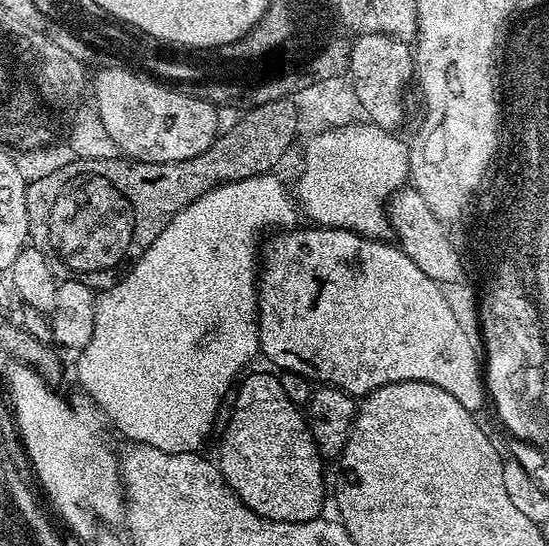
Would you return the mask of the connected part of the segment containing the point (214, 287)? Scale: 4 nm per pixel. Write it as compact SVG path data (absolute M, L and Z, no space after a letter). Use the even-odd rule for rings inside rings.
M272 172L272 173L267 173L267 174L260 174L260 175L259 175L259 176L251 176L251 177L250 177L250 178L248 178L248 179L247 179L247 180L239 180L239 181L238 181L238 182L224 182L224 183L223 183L223 184L222 184L222 185L221 185L221 186L216 186L216 188L214 188L214 189L213 189L213 190L212 190L212 191L211 191L211 192L207 192L207 193L206 193L206 194L204 194L204 195L203 195L203 196L199 196L199 197L198 197L198 198L196 198L196 200L195 200L195 201L193 201L193 203L192 203L192 204L191 204L191 205L189 205L189 206L185 206L185 207L184 207L184 208L182 208L182 209L181 209L181 211L180 211L180 212L179 212L179 213L177 213L177 214L176 214L176 216L174 216L174 217L173 217L173 218L172 218L172 219L171 219L171 220L170 220L170 221L169 221L169 223L168 223L168 224L166 224L166 226L165 226L165 227L164 227L164 228L163 228L163 232L159 232L159 236L158 236L158 237L157 237L157 238L156 238L156 239L155 239L155 241L154 241L154 242L153 242L153 243L152 243L152 245L151 245L151 246L149 246L149 247L148 247L148 248L147 248L147 252L143 252L143 256L142 256L142 257L141 257L141 258L140 258L140 260L138 260L138 261L137 261L137 262L135 262L135 263L133 263L133 265L132 265L132 266L130 266L130 267L129 267L129 269L128 269L128 271L127 271L127 273L126 273L126 274L125 274L125 275L124 275L124 276L122 276L122 277L120 277L120 278L118 278L118 279L117 279L117 283L116 283L116 284L115 284L115 285L113 285L113 287L112 287L112 288L110 288L110 290L103 290L103 291L100 291L100 293L98 293L98 294L97 294L97 295L96 295L96 300L97 300L97 303L96 303L96 304L95 304L95 332L91 332L91 341L90 341L90 342L88 342L88 344L86 344L86 346L85 346L85 347L84 347L84 348L82 348L82 349L81 349L81 351L79 351L79 353L78 353L78 354L77 354L77 355L76 355L76 358L77 358L77 378L78 378L78 380L79 380L79 381L81 381L81 386L82 386L82 388L83 388L83 389L85 389L85 390L82 390L82 391L84 391L84 393L85 393L85 394L86 394L86 395L88 395L88 397L90 397L90 398L92 398L92 399L93 399L93 401L94 401L94 402L96 402L96 404L97 404L97 406L98 406L98 407L100 407L100 409L101 409L101 410L102 410L102 411L104 411L104 413L105 413L105 415L106 415L106 417L107 417L107 418L108 418L108 421L109 421L109 422L110 422L110 423L111 423L111 426L112 426L112 429L113 429L113 430L114 430L114 431L116 431L116 433L117 433L117 430L118 430L118 432L119 432L119 433L121 433L121 434L122 434L122 436L123 436L123 437L125 437L125 438L129 438L129 439L125 439L125 440L128 440L128 441L129 441L129 442L130 442L130 443L133 443L133 444L136 444L136 443L139 443L139 442L142 442L142 443L143 443L143 444L147 444L147 445L148 445L148 446L150 446L150 447L151 447L151 448L159 448L159 452L171 452L171 453L172 453L172 454L191 454L191 453L194 453L194 452L197 452L197 451L200 451L200 450L201 450L201 449L202 449L202 448L201 448L201 447L200 447L200 446L201 446L201 445L203 445L203 444L204 444L204 442L205 442L205 441L207 441L207 440L208 440L208 438L209 438L209 433L211 433L211 434L213 434L213 433L214 433L214 430L215 430L215 429L214 429L214 426L215 426L215 424L216 424L216 420L215 420L215 414L216 414L216 412L217 412L217 411L218 411L218 407L219 407L219 402L220 402L220 401L223 401L223 400L225 400L225 399L226 399L226 398L227 398L227 395L228 395L228 394L229 394L229 393L230 393L230 391L232 391L232 390L233 390L233 389L234 389L234 386L235 386L235 383L236 383L236 382L237 382L237 381L238 381L238 379L240 379L240 378L241 378L241 377L242 377L242 374L243 374L243 371L244 371L244 370L245 370L245 369L246 369L246 367L245 367L245 368L244 368L244 366L245 366L245 365L247 365L247 364L248 364L248 362L249 362L249 361L251 361L251 360L252 360L252 358L253 358L253 357L255 357L255 356L256 356L256 357L258 357L258 354L259 354L259 351L260 351L260 348L261 348L261 337L260 337L260 336L259 336L259 328L258 328L258 327L257 327L257 279L258 279L258 277L259 277L259 242L258 242L258 246L257 246L257 237L259 237L259 236L260 236L260 234L261 234L261 230L265 230L265 229L267 229L267 228L268 228L268 226L277 226L277 227L273 227L273 228L293 228L293 227L296 227L296 226L297 226L297 225L298 225L298 222L297 222L297 218L298 218L298 219L299 219L299 207L298 207L298 205L297 205L297 203L296 203L296 201L295 201L295 198L294 198L294 195L293 195L293 194L292 194L292 193L290 193L290 191L289 191L289 194L288 194L288 192L287 192L287 191L285 191L285 186L284 186L284 184L283 184L283 183L281 183L281 182L280 182L280 180L279 180L279 179L277 179L277 178L280 178L280 177L278 177L278 175L277 175L277 174L276 174L276 173L273 173L273 172Z

